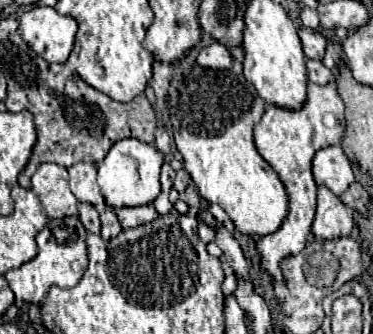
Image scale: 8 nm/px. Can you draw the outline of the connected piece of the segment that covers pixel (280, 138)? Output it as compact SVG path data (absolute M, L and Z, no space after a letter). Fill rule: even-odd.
M309 83L307 101L301 107L301 111L289 111L269 105L261 121L253 127L253 139L259 155L275 169L289 197L289 211L283 225L275 233L261 235L259 241L255 243L261 269L273 281L283 281L283 271L279 267L281 261L289 255L299 253L305 247L307 235L311 231L311 223L315 217L315 195L317 195L317 185L311 173L311 159L319 149L329 147L331 143L341 143L343 133L345 133L343 101L337 93L335 83L329 83L325 87Z

